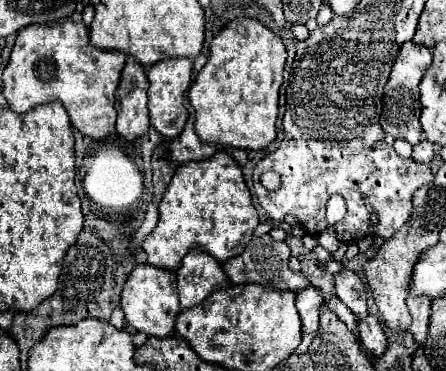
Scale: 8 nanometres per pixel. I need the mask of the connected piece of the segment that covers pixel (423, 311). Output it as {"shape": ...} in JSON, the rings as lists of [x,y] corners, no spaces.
{"shape":[[[410,296],[406,300],[408,304],[408,310],[412,314],[412,326],[410,326],[410,332],[412,336],[416,338],[418,344],[422,344],[428,336],[428,322],[430,322],[430,298],[422,296],[422,298],[414,298]]]}

